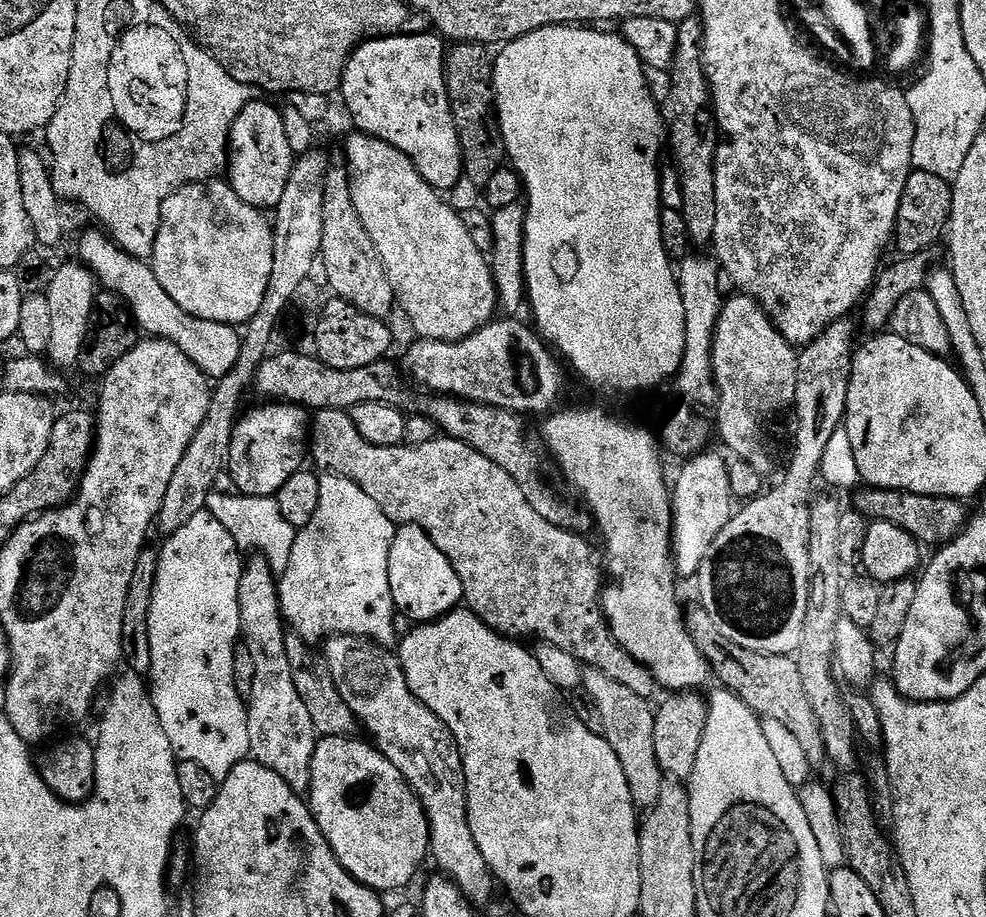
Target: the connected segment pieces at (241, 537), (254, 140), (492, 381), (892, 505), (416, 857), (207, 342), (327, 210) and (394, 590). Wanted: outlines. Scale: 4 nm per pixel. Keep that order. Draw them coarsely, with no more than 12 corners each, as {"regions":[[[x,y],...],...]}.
{"regions":[[[213,490],[207,511],[282,574],[297,529],[275,496]],[[252,100],[234,118],[226,180],[274,210],[294,153],[283,111]],[[531,323],[417,339],[429,393],[521,414],[561,403],[565,365]],[[889,488],[857,491],[855,511],[924,546],[947,544],[970,516],[961,501]],[[317,739],[306,799],[341,866],[387,894],[429,859],[379,748]],[[107,231],[79,259],[128,303],[149,337],[178,346],[209,381],[234,370],[233,325],[186,314],[151,263]],[[333,163],[320,260],[339,299],[384,322],[396,295]],[[420,526],[397,527],[397,611],[439,620],[463,601],[454,566]]]}

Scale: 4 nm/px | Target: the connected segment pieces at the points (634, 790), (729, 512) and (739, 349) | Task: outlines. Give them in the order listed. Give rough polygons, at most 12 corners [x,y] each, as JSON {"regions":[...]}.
{"regions":[[[596,668],[582,688],[637,809],[658,802],[656,713]],[[701,451],[674,476],[672,558],[695,577],[734,515],[728,460]],[[754,298],[723,301],[714,428],[771,473],[768,423],[796,403],[797,349]]]}

